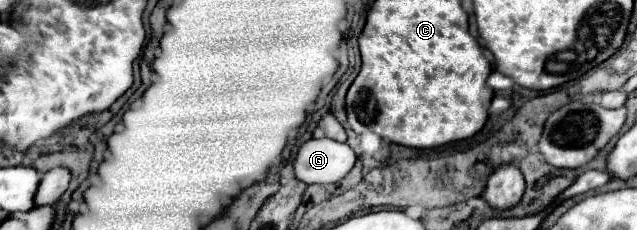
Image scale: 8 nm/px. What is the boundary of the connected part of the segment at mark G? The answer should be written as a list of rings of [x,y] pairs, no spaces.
[[[311,138],[299,146],[293,158],[293,172],[295,178],[307,186],[335,184],[349,174],[355,160],[349,144]]]

